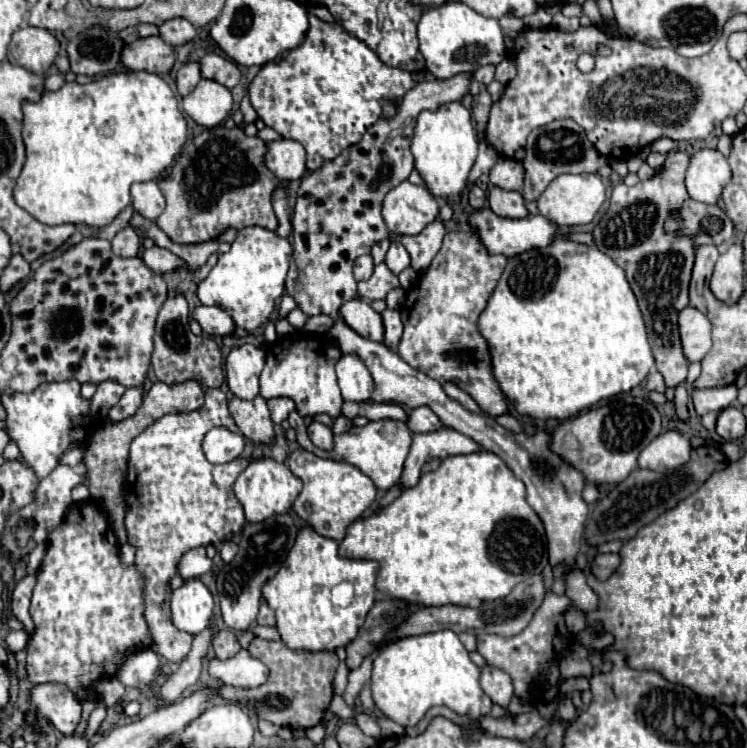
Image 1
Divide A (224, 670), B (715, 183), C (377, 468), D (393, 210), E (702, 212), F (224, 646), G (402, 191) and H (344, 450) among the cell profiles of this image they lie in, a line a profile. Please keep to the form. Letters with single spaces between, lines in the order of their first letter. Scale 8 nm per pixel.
A
B
C H
D G
E
F

